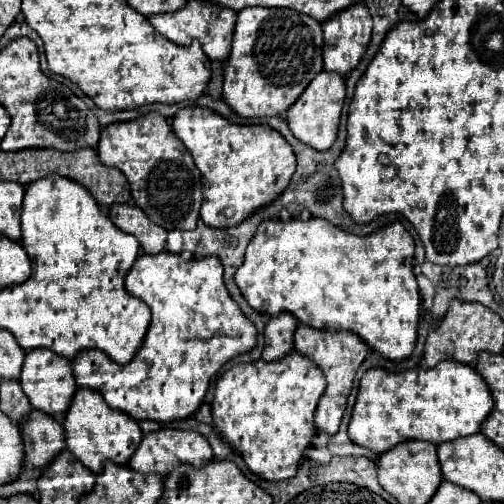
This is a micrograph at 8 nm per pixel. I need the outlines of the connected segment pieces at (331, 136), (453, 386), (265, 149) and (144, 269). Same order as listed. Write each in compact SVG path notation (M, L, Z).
M321 71L309 83L309 87L303 91L303 95L295 101L295 105L287 111L287 123L291 121L291 131L301 143L305 143L313 149L319 149L319 151L331 149L335 139L337 139L343 103L345 103L345 81L343 81L343 77L337 73Z
M441 361L435 369L427 371L409 371L407 375L387 373L383 369L369 369L359 385L357 401L353 407L353 415L349 421L349 437L353 443L371 449L381 455L405 441L429 441L433 445L441 445L445 441L455 441L459 437L469 437L479 433L481 423L493 409L493 397L481 375L463 363L457 361Z
M185 107L175 115L173 131L193 155L205 179L201 219L213 229L239 225L239 221L275 201L295 173L291 145L275 129L267 129L265 125L233 125L205 107Z
M161 251L157 255L143 253L137 257L137 263L127 273L125 289L151 307L151 325L145 335L143 347L127 365L113 363L105 353L97 349L79 353L73 359L77 387L101 393L111 409L121 409L123 413L129 413L129 417L133 417L135 421L151 419L171 423L187 419L201 407L203 397L209 389L209 381L217 375L217 371L229 359L247 353L257 345L257 329L241 313L239 305L229 295L223 283L223 265L221 261L217 261L217 257L185 261L181 255L173 255L169 251Z

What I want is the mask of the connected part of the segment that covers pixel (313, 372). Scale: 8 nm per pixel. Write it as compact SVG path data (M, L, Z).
M291 353L277 363L265 363L265 361L239 363L229 371L225 371L215 383L213 403L211 403L213 419L219 433L225 437L229 445L233 445L241 453L247 469L253 475L265 481L285 481L297 473L305 449L311 447L311 439L315 435L313 413L323 391L325 391L323 373L313 365L313 361L309 361L299 353Z

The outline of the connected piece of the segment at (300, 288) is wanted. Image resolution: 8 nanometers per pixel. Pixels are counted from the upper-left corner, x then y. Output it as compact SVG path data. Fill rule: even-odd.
M291 219L291 221L263 221L253 237L253 241L247 247L245 253L245 261L243 265L237 269L235 273L235 283L241 289L243 297L247 299L247 303L259 311L259 313L267 313L271 317L287 311L291 315L297 317L299 323L313 327L313 329L327 329L327 331L353 331L355 335L359 335L373 351L377 351L379 355L383 355L389 361L403 361L409 359L415 343L417 343L417 329L419 329L419 317L421 317L421 303L419 303L419 287L417 287L417 279L413 273L413 253L415 253L415 241L411 237L411 233L401 225L401 223L391 223L367 237L357 237L357 235L349 235L343 229L329 225L323 219L309 219L309 221L301 221L301 219Z

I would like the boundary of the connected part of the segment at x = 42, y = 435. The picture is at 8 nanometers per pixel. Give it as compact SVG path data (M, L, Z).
M31 411L29 419L21 425L21 433L25 443L25 465L45 469L61 451L65 451L65 429L61 429L61 421L55 421L47 413Z

